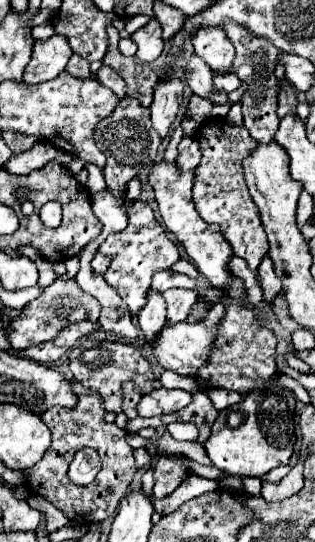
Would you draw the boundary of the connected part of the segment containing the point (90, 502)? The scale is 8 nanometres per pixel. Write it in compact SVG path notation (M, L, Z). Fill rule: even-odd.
M70 381L70 387L74 387L74 393L78 393L78 407L74 407L74 411L66 407L52 407L42 413L42 421L52 431L52 445L34 467L24 471L24 479L34 495L50 501L70 519L70 523L88 525L94 521L104 521L116 513L120 499L124 499L128 493L130 481L136 473L136 463L132 457L132 447L126 443L128 431L118 429L116 423L104 423L102 397L74 381ZM82 447L94 447L102 455L102 473L98 473L90 485L78 487L66 477L66 471L74 453Z

